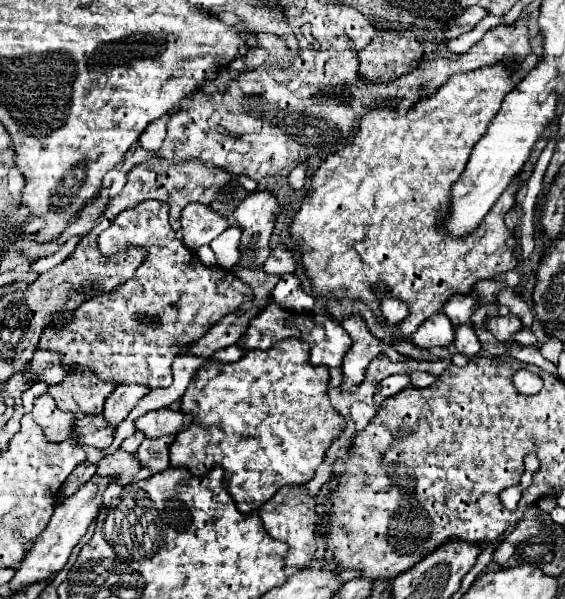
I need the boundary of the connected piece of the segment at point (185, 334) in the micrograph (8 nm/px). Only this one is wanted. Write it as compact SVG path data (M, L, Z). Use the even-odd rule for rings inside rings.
M148 201L148 203L140 203L140 207L134 207L132 211L122 211L116 217L114 225L108 227L100 235L102 253L116 253L130 245L138 245L148 251L148 259L144 259L144 263L140 263L134 277L120 283L120 287L114 287L110 293L96 295L94 299L84 303L80 307L80 311L76 311L76 315L72 315L72 323L68 323L68 329L48 331L48 335L44 335L44 339L40 339L40 347L58 351L60 357L64 359L66 369L70 369L70 371L92 369L92 371L96 371L96 375L100 375L100 379L112 379L118 383L138 381L138 383L146 383L150 389L170 387L170 383L172 383L170 365L172 365L174 357L178 355L180 345L198 341L200 337L204 337L216 321L220 321L224 315L236 311L238 305L242 305L244 301L250 301L254 295L252 295L252 289L246 283L242 283L230 269L206 267L200 263L198 255L194 251L190 251L184 245L184 241L178 239L178 233L170 227L166 203ZM142 315L158 317L158 323L156 325L144 323L144 321L140 321Z

